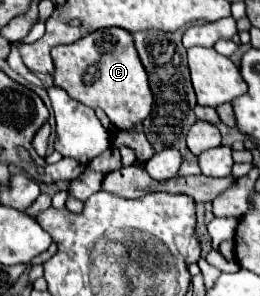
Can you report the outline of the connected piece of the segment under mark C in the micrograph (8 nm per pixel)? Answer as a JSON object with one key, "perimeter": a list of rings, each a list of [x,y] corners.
{"perimeter":[[[116,26],[96,30],[74,44],[54,48],[52,60],[56,66],[54,84],[64,88],[70,98],[78,102],[90,108],[102,108],[120,130],[140,124],[150,114],[154,96],[148,84],[148,74],[136,52],[132,32]]]}

